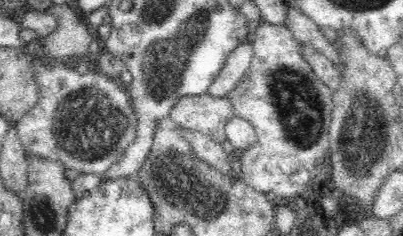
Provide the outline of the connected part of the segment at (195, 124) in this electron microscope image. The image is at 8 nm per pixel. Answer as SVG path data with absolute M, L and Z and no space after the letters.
M208 93L178 99L168 116L182 131L200 132L222 143L226 140L225 125L236 114L230 98L214 97Z

